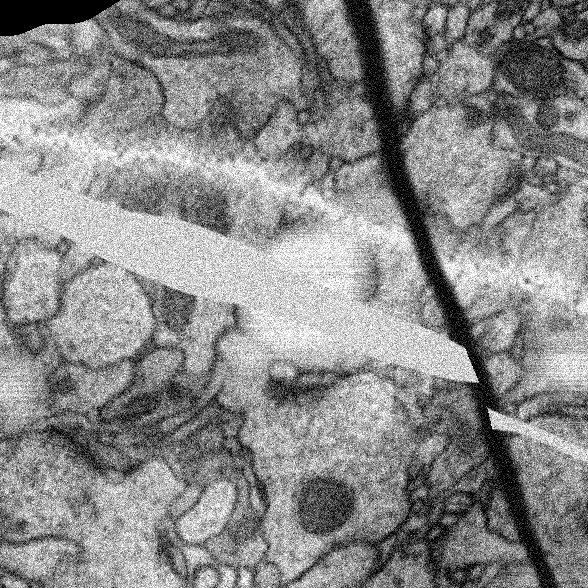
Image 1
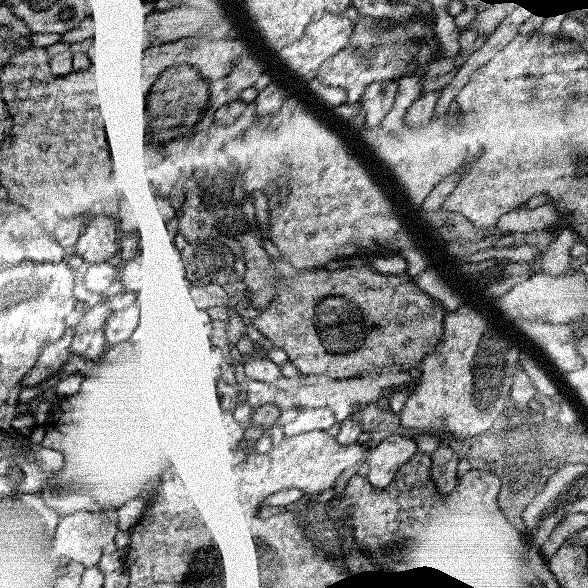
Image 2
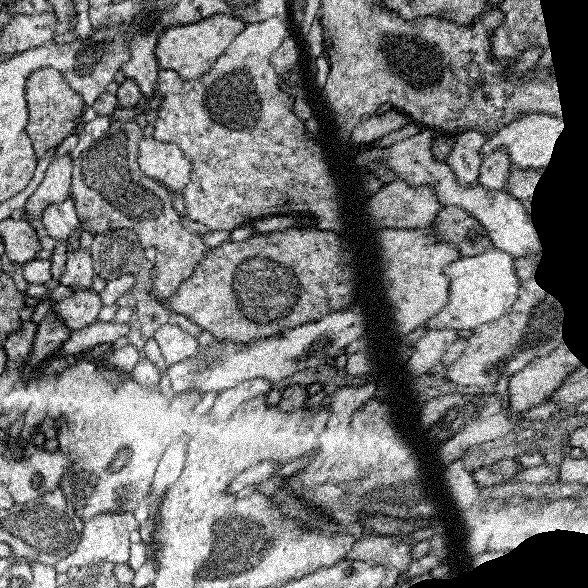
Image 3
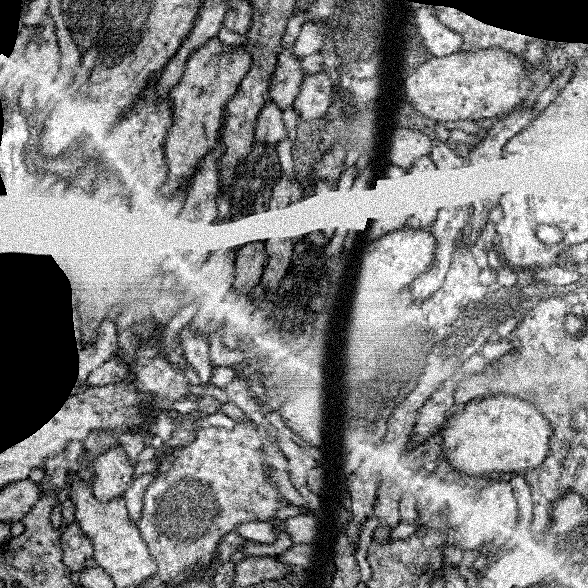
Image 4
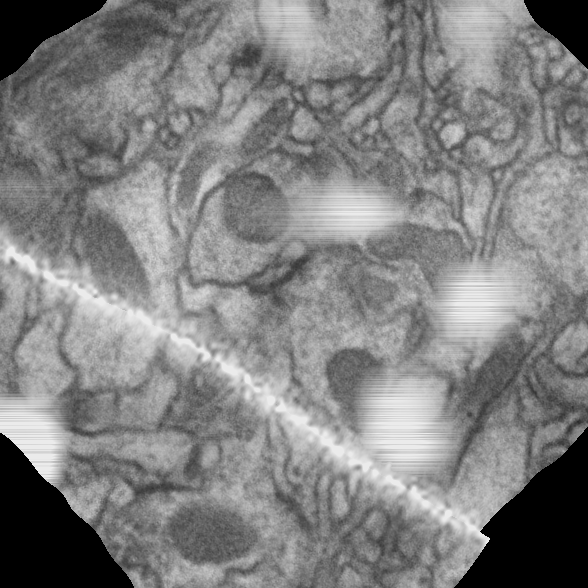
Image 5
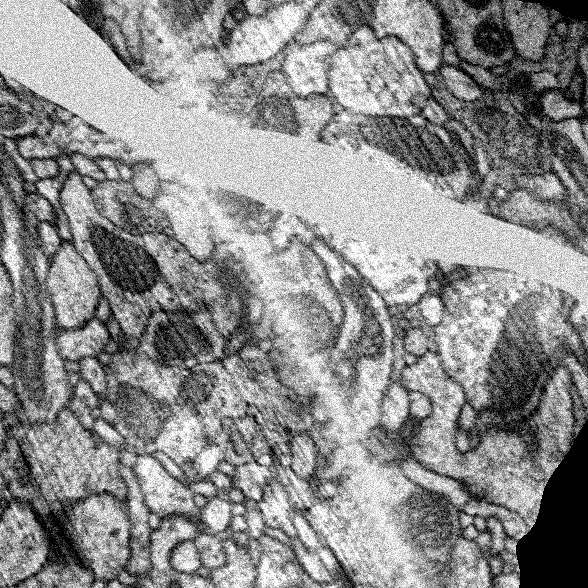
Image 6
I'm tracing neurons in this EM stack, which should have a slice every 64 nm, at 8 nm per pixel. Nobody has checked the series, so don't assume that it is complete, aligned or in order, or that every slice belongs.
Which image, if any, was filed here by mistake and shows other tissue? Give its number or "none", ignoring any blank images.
4

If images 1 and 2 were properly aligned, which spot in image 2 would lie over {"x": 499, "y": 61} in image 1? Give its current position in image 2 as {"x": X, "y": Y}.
{"x": 52, "y": 542}

